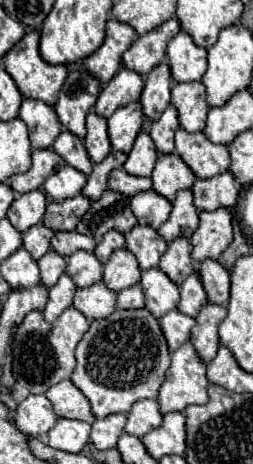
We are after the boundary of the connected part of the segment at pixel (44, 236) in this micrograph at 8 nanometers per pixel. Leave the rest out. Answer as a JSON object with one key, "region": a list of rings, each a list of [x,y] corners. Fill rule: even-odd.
{"region":[[[38,223],[34,227],[30,227],[26,233],[22,233],[24,239],[24,247],[30,251],[30,255],[34,259],[40,259],[46,251],[50,251],[50,239],[54,237],[54,231],[48,229],[46,225]]]}

